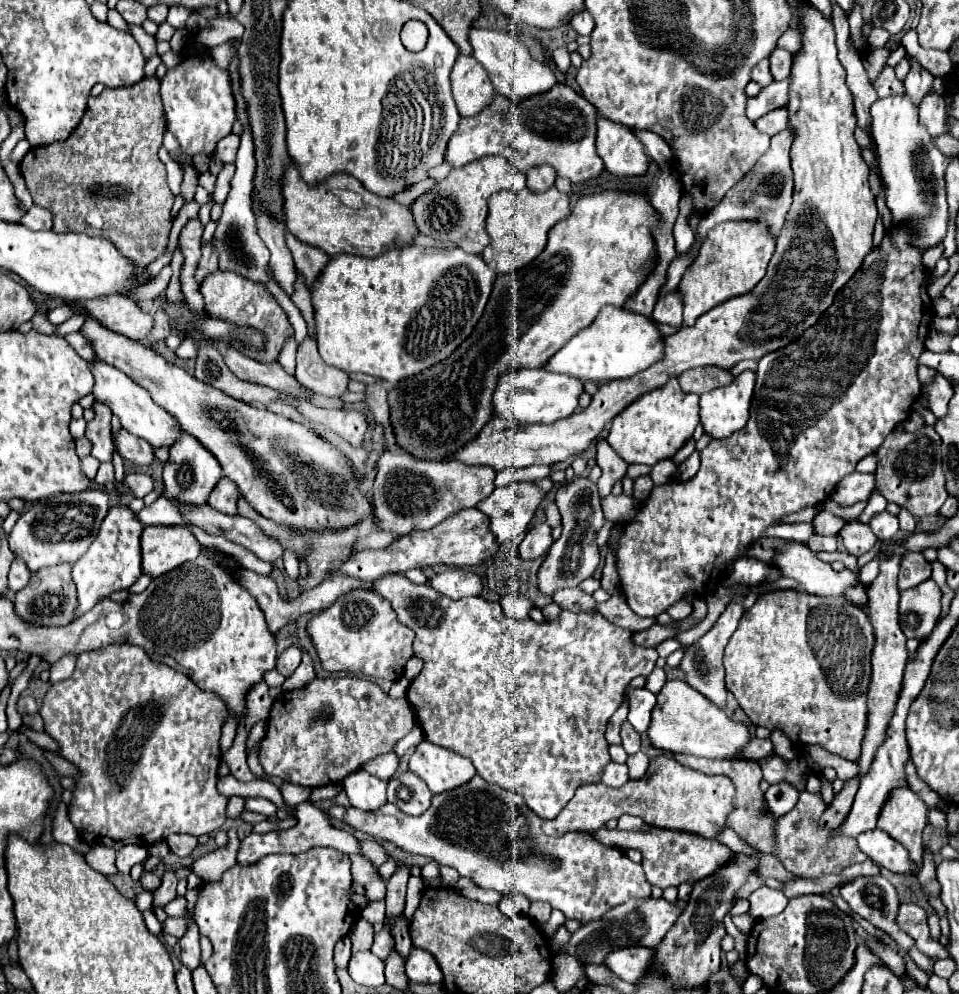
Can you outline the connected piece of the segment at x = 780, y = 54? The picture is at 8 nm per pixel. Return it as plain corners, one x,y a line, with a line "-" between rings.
775,48
773,54
769,56
771,62
771,74
775,80
785,80
791,74
791,64
793,64
793,54
789,54
783,48

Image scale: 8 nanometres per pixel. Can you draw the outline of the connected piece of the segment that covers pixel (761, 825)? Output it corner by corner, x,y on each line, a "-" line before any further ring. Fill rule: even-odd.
675,754
673,756
679,764
707,775
723,775
733,780
737,788
737,808
729,814
729,828
733,828
749,846
761,850
763,854
775,856
785,870
789,870
795,876
827,876
837,874
843,868
851,864
865,862
865,852
859,850
857,840
849,836
837,836
833,830
821,828
819,818
825,810
823,798
809,794
807,790
801,792
797,806
779,816
777,822
771,822
771,810
765,804
765,796
759,788
759,780
763,780
761,766
753,760
709,760
709,758
697,758
691,754

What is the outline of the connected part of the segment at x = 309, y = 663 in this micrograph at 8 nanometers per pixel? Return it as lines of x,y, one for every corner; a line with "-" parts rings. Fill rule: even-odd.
303,650
303,658
301,658
301,664
297,666
297,670
283,682
283,690
295,690
295,688
301,688
305,684
309,684
309,680
315,678
315,672
313,672
313,660
311,656
307,654
307,650

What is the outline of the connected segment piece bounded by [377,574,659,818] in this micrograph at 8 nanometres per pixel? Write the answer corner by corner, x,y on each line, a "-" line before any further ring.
401,574
383,576
381,580
377,580
377,592
391,602
393,610
397,612
399,622
409,626
417,634
415,642
413,642
413,650
415,650
415,656
423,658
425,666
423,666
421,674
411,682
407,698
419,710
419,724
423,728
423,734
425,734
427,742
471,758
477,774
483,780
519,794
525,800
525,804
541,818
555,818
567,806
567,802
573,798
575,790
581,784
589,784
589,782
599,782
601,780
603,770
605,770
605,766
611,760
609,752
607,752
607,742
605,742
605,736
603,736
605,734
605,726
607,726
609,718
615,714
615,710
619,708
621,694
623,694
627,682
633,680
635,676
649,676
651,670
655,668
655,660
659,658
655,648
647,648
647,646
635,644
633,638
631,638
633,632
615,626
605,616
601,616
599,610
579,612
579,614
563,610
557,620
541,622
541,624
531,620
531,618
515,620
515,618
509,618
503,612
499,602
489,602
489,600
485,600
481,596
451,600
451,598
445,598
445,596
437,594
433,588
429,588
429,584
419,586
419,584
411,582
411,580
407,580
405,576
401,576

